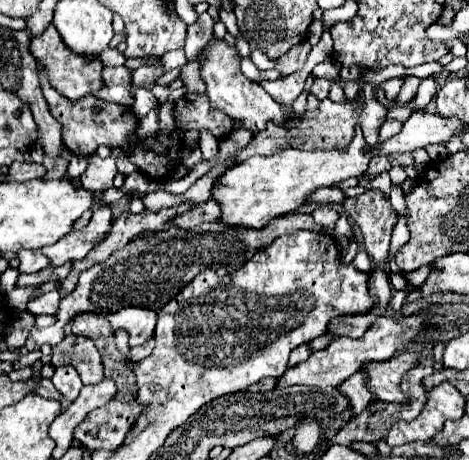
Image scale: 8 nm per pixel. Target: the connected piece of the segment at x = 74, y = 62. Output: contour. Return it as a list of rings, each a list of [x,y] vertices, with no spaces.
[[[49,24],[43,34],[31,38],[29,50],[35,56],[35,60],[45,68],[49,84],[53,88],[57,88],[57,92],[61,96],[65,96],[69,100],[79,100],[79,98],[83,98],[87,94],[95,94],[101,88],[103,64],[99,60],[93,60],[93,64],[85,64],[85,60],[81,60],[81,56],[73,56],[73,52],[69,52],[65,48],[61,36],[57,36],[57,30],[53,28],[53,24]]]

